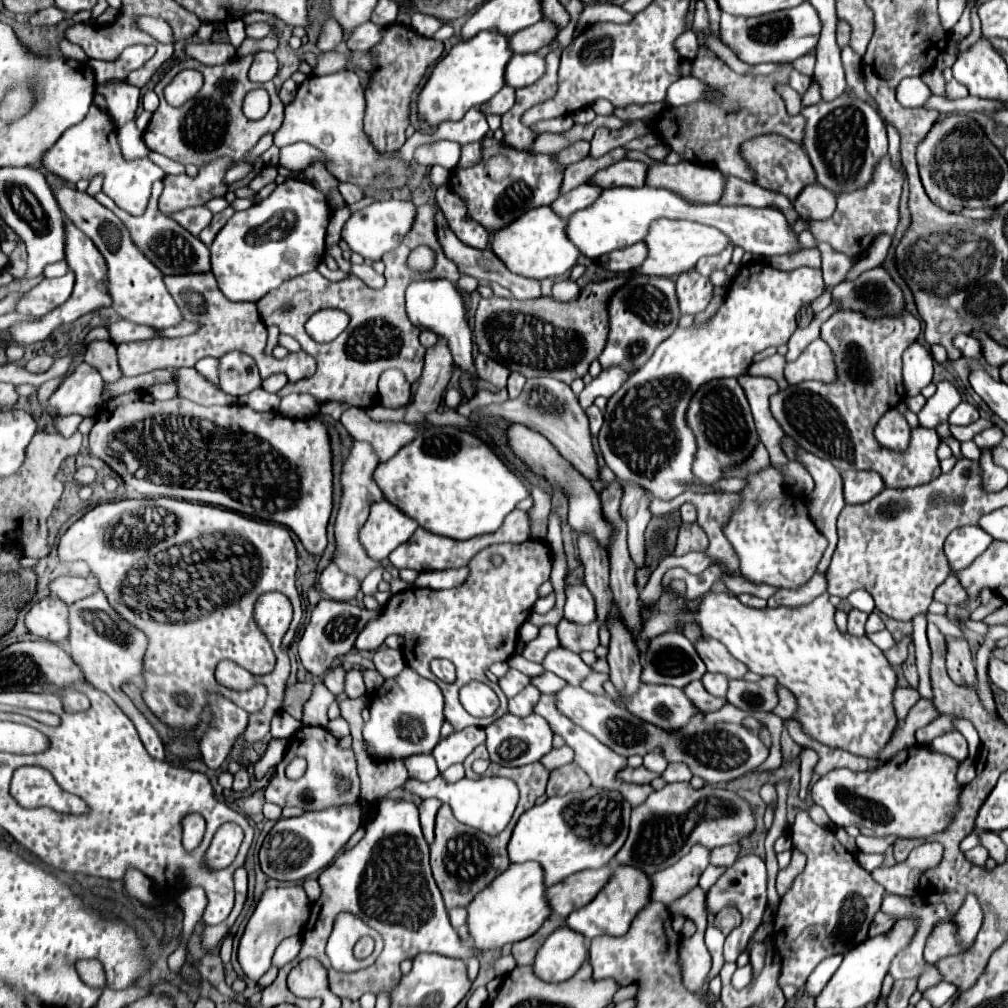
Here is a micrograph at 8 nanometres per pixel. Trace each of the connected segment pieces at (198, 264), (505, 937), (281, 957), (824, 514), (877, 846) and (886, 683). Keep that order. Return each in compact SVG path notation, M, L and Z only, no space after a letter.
M155 182L153 184L153 194L151 194L151 200L147 204L147 210L141 214L141 216L133 216L125 210L121 210L111 198L107 198L103 192L99 192L95 196L97 202L101 202L103 206L111 208L119 220L125 224L125 228L129 230L131 234L131 240L133 244L163 272L163 274L185 274L185 272L207 272L211 270L211 264L209 264L209 248L197 238L193 236L191 232L187 232L183 226L179 226L175 220L171 220L171 216L165 216L159 212L157 208L157 200L161 196L161 188L163 188L163 182Z
M537 862L511 864L485 890L481 890L467 906L467 926L477 950L501 948L535 934L551 916L545 896L543 868Z
M291 936L287 938L285 942L281 942L275 950L275 956L273 956L273 966L275 968L281 968L285 966L287 962L291 962L297 954L299 954L299 948L301 948L301 938L299 936Z
M805 450L799 452L799 462L807 468L807 472L815 480L815 490L809 494L809 516L813 518L817 530L829 540L829 546L817 566L819 572L825 572L829 568L833 550L837 546L835 522L845 506L843 480L841 480L841 472L829 460L813 456Z
M857 836L855 838L857 842L857 848L865 854L881 854L885 852L893 842L895 838L889 838L889 840L881 840L881 838L867 838L867 836Z
M667 590L651 608L651 616L645 620L641 636L643 640L651 640L653 636L675 630L677 622L699 622L703 636L725 644L751 672L773 676L793 692L797 700L793 720L801 724L801 730L809 738L829 748L875 760L897 726L893 708L897 672L867 636L855 638L843 634L833 620L833 612L827 592L799 608L767 606L763 610L743 606L735 596L711 592L703 598L699 612L693 614L681 596Z

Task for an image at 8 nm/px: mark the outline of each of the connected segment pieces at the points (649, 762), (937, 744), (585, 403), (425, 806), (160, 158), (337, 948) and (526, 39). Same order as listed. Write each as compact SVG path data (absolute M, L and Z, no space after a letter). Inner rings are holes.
M655 748L653 752L649 752L649 754L645 756L643 766L645 766L645 768L649 768L649 770L653 770L653 772L663 772L663 770L667 768L667 760L663 758L661 748Z
M949 732L939 736L937 740L931 742L931 748L939 754L951 756L957 762L963 762L967 758L967 740L963 738L961 732Z
M609 368L603 370L597 378L593 378L591 384L585 386L585 390L579 394L579 404L581 408L589 408L594 403L597 396L605 396L611 398L617 390L621 388L629 374L625 374L621 368Z
M429 798L429 800L425 800L425 802L419 806L421 828L423 828L425 840L427 840L429 844L433 844L433 826L435 826L435 814L437 814L439 806L441 806L441 802L435 800L435 798Z
M150 152L149 159L163 169L166 175L181 175L185 174L185 166L179 164L159 153Z
M345 912L345 918L343 916L335 918L333 932L327 942L327 956L333 964L333 968L343 970L343 972L367 968L377 960L377 956L381 954L381 948L383 948L381 934L377 930L373 930L371 926L367 926L361 918L353 916L351 912ZM361 936L371 936L375 940L375 952L371 958L365 958L365 960L357 960L353 956L353 946Z
M541 20L537 24L513 34L509 38L509 50L513 54L537 52L537 50L545 48L549 44L549 40L555 40L555 38L557 38L557 28L553 28L553 24Z

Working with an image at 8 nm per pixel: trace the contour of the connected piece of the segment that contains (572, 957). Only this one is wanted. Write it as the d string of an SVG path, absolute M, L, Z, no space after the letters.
M563 926L543 942L535 956L533 970L545 982L563 982L569 980L585 960L585 938Z

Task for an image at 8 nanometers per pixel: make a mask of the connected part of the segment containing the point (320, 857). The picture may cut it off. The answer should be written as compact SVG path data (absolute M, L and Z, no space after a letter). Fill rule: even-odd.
M353 804L341 808L327 808L321 812L305 812L297 818L281 818L271 828L261 846L261 870L275 880L287 882L305 880L309 874L323 870L341 852L353 832L361 826L361 814L363 808L359 804Z

